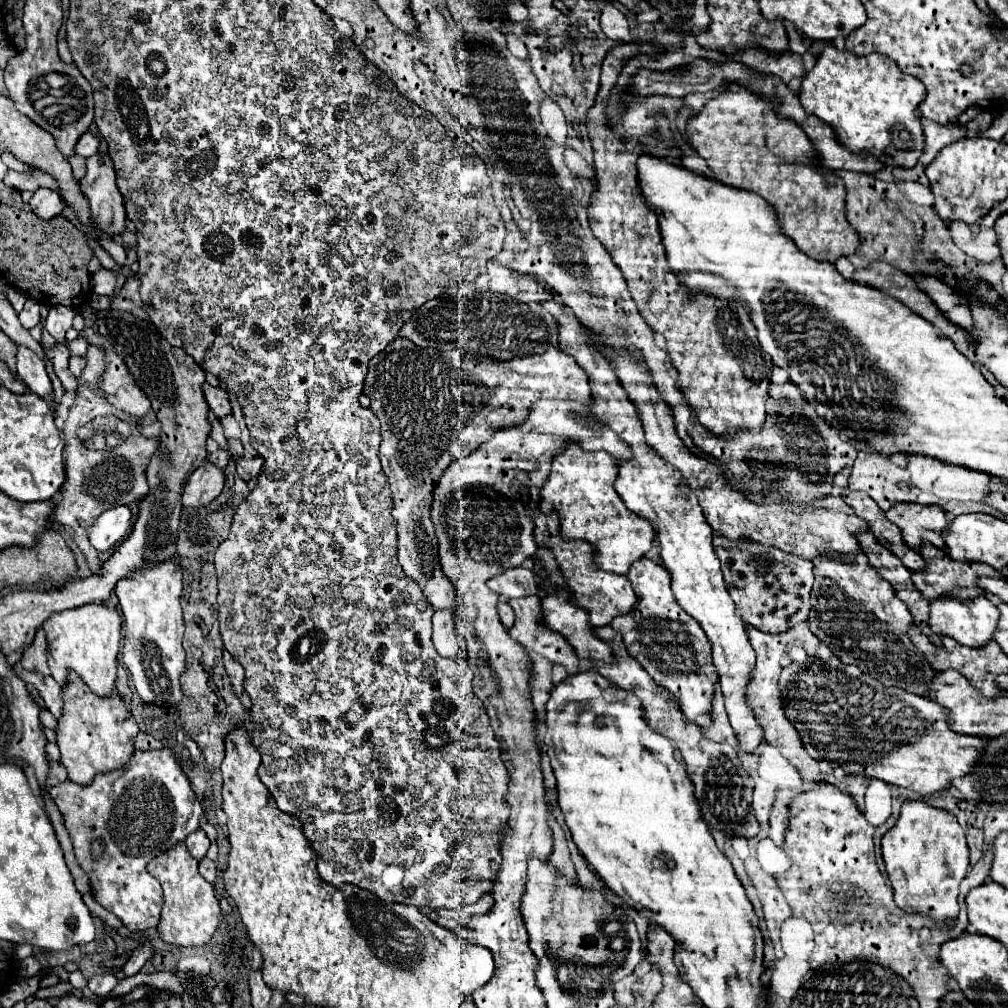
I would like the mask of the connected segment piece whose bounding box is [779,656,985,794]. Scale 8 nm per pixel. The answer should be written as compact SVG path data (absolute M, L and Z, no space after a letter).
M831 656L829 660L819 660L817 658L817 660L811 660L809 664L789 664L789 666L785 666L783 672L781 672L781 678L779 678L779 690L781 690L785 716L793 726L825 726L825 730L821 730L821 734L817 734L817 750L821 750L821 762L827 762L831 768L841 766L847 774L865 774L869 778L877 778L877 780L883 780L883 782L893 784L893 786L903 786L903 788L915 790L919 794L933 794L933 792L941 792L943 788L949 788L953 778L965 776L973 768L973 764L977 762L977 758L981 756L981 752L985 748L985 738L965 736L965 734L957 734L957 732L949 730L949 720L945 716L947 710L941 710L941 706L937 706L937 702L921 698L921 696L911 694L911 692L905 692L901 688L881 686L881 682L869 678L869 674L861 672L857 666L845 666L835 656Z

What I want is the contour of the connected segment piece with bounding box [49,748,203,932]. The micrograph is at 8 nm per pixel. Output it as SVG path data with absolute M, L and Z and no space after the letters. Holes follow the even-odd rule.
M169 748L145 750L145 752L135 750L129 762L121 766L121 770L97 774L97 778L93 778L89 786L77 786L75 782L65 780L53 786L49 794L65 818L65 826L75 846L77 862L89 876L93 898L105 910L113 912L131 932L143 932L155 928L159 924L159 914L163 906L163 890L161 884L153 876L149 876L145 866L151 858L159 856L163 850L171 848L173 844L185 840L191 832L195 832L199 828L199 818L203 814L203 808L195 792L191 790L191 784L185 772L181 770L179 762L175 760L173 752L169 752ZM95 840L101 840L105 846L99 858L91 856L91 842Z

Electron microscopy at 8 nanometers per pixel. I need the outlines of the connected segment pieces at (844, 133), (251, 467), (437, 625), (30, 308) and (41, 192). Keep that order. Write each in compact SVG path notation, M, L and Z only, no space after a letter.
M827 46L823 54L819 56L815 68L803 76L801 82L801 104L807 114L817 116L825 124L829 124L837 136L837 140L851 152L869 152L885 166L901 166L901 168L913 168L923 152L923 128L917 118L917 106L925 100L925 86L909 76L903 74L895 62L881 54L869 54L869 56L855 56L847 50L837 50L833 46Z
M255 456L255 458L249 458L249 460L247 458L239 458L237 460L237 474L245 482L249 482L251 478L255 478L259 474L261 466L263 466L263 458L261 456Z
M435 610L433 614L433 644L445 658L457 658L463 638L457 632L455 618L449 610Z
M29 298L29 300L25 302L25 308L19 312L19 320L21 320L21 324L23 324L27 330L31 330L31 328L39 322L39 318L41 318L41 314L39 314L39 304L37 304L33 298Z
M39 188L33 194L29 204L31 204L31 210L43 220L51 220L51 218L59 216L61 210L63 210L61 196L55 190L49 190L49 188Z

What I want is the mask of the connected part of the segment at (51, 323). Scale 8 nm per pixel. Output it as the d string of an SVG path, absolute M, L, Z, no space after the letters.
M53 306L53 308L49 308L47 320L45 320L45 330L47 330L57 342L65 342L65 332L71 328L73 316L75 316L75 310L73 310L73 308Z

